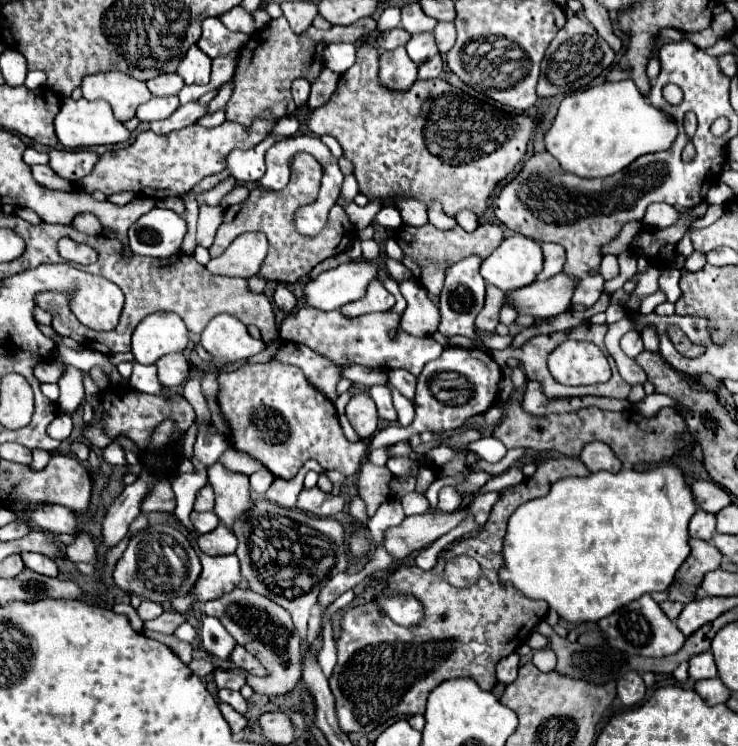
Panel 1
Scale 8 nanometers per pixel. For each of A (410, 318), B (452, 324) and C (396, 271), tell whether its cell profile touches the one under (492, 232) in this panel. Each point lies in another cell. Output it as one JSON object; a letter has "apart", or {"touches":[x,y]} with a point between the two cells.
{"A":{"touches":[420,285]},"B":{"touches":[455,262]},"C":{"touches":[408,269]}}

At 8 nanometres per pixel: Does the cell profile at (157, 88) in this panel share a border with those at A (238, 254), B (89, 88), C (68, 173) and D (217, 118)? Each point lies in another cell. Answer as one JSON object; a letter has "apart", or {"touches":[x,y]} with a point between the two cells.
{"A":"apart","B":{"touches":[148,89]},"C":"apart","D":"apart"}

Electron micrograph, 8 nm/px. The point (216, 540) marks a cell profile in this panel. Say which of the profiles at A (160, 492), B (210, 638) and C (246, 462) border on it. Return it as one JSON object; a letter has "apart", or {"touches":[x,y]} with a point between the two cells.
{"A":"apart","B":"apart","C":"apart"}

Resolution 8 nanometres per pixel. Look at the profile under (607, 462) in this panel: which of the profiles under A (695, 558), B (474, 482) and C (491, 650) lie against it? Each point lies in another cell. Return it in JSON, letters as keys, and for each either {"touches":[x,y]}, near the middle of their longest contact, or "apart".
{"A":"apart","B":"apart","C":{"touches":[584,464]}}

